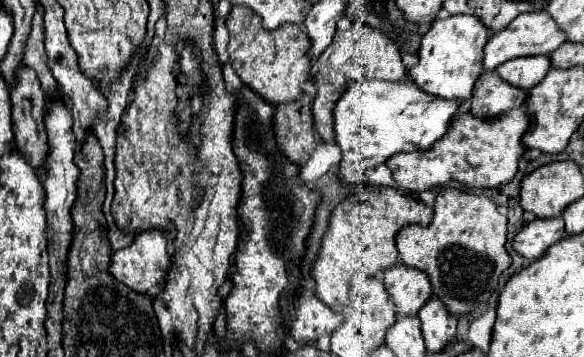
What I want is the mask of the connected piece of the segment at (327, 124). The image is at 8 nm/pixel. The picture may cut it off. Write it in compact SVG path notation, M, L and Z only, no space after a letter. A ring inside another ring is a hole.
M352 24L350 30L336 30L332 46L328 46L324 50L324 54L318 56L316 62L318 62L318 70L312 76L314 84L316 84L312 114L314 114L314 130L320 134L320 138L324 142L334 142L332 108L334 108L336 100L342 96L346 84L364 80L364 78L400 80L406 74L398 46L388 36L384 36L380 30L370 28L366 24Z

